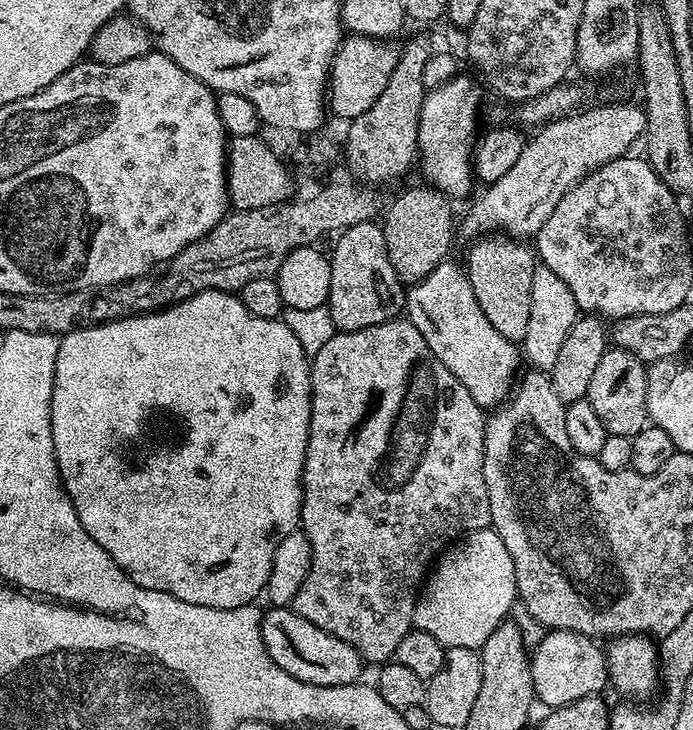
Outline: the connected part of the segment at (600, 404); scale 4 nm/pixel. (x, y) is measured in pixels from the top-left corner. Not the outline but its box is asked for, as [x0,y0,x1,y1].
[587,346,649,436]

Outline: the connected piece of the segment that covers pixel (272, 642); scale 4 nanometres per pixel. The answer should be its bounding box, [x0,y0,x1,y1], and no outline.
[260,606,362,686]

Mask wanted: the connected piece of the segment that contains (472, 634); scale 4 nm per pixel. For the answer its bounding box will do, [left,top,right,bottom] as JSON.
[412,526,517,650]

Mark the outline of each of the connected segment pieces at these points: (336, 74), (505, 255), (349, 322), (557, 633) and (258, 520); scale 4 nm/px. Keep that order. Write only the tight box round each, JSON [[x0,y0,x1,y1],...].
[[326,34,397,122],[464,234,538,343],[326,220,406,332],[530,628,610,710],[52,290,312,608]]

